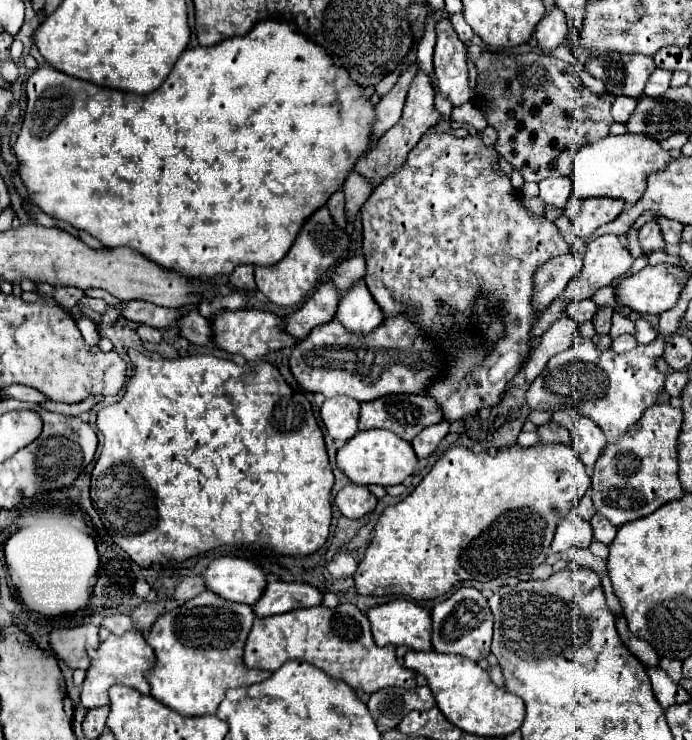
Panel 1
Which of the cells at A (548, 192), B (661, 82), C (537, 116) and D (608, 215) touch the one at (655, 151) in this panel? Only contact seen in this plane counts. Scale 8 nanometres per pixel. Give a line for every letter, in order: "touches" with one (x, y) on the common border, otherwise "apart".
A: touches (572, 184)
B: apart
C: touches (580, 147)
D: touches (600, 196)

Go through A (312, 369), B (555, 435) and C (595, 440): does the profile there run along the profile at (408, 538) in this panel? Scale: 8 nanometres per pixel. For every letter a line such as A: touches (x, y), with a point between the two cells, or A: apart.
A: apart
B: touches (556, 443)
C: touches (581, 460)

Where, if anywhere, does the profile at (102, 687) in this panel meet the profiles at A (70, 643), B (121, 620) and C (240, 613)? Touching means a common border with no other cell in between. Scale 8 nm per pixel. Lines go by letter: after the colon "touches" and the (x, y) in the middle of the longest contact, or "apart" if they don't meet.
A: touches (90, 657)
B: touches (124, 633)
C: touches (154, 663)

